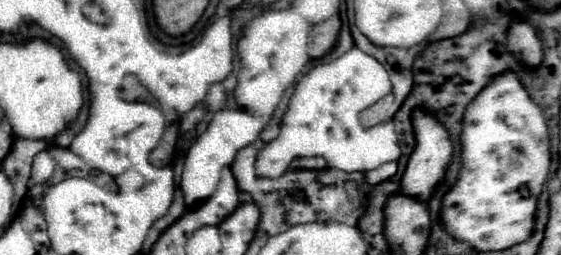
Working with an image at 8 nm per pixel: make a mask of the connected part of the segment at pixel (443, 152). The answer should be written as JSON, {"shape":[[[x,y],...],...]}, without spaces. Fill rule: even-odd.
{"shape":[[[418,111],[418,119],[414,119],[414,131],[416,131],[416,149],[410,155],[408,167],[404,171],[404,177],[400,183],[400,193],[408,195],[412,199],[418,199],[418,201],[428,201],[432,197],[436,185],[446,175],[448,163],[452,159],[452,143],[450,143],[448,131],[440,123],[434,123],[434,119],[430,119],[430,115],[422,115],[422,111]]]}

